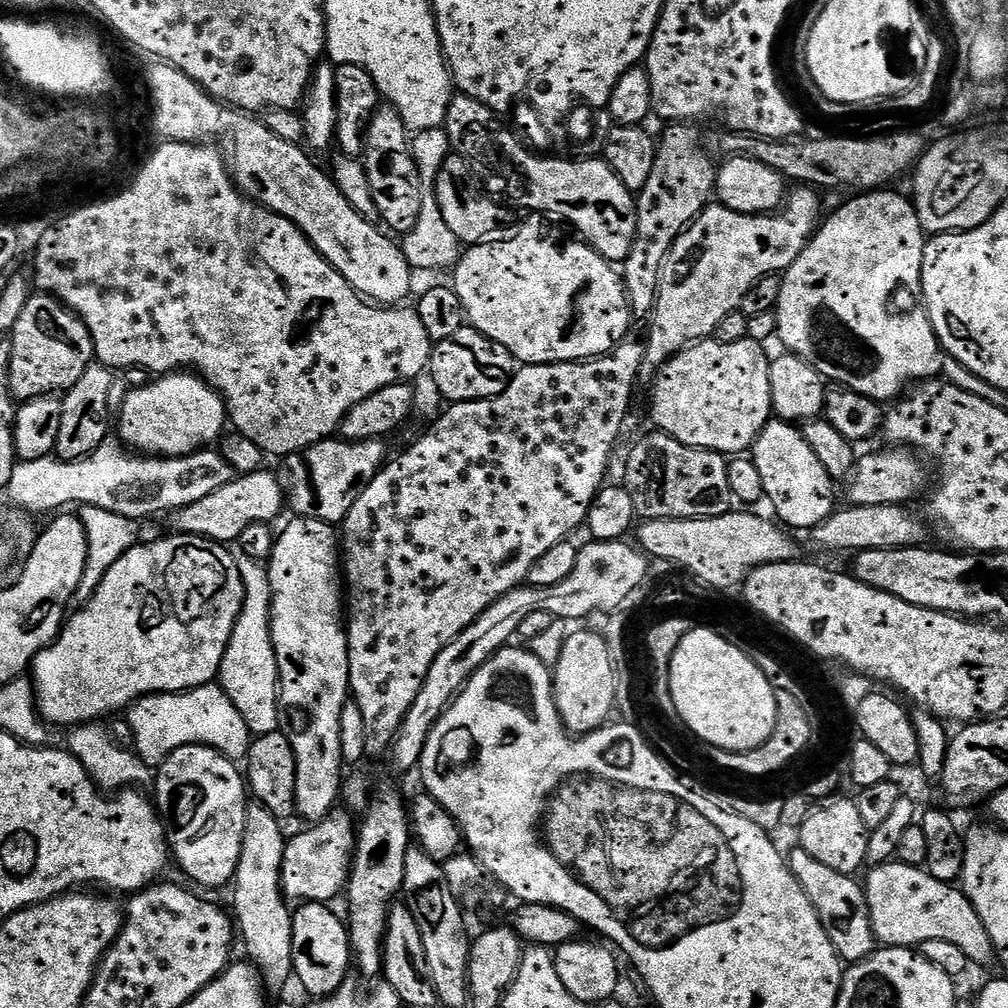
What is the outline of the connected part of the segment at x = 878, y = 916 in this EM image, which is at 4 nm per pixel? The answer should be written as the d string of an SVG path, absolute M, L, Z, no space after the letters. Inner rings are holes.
M899 862L877 864L871 871L868 880L863 881L864 893L868 899L872 929L881 945L889 948L915 949L922 942L930 942L930 938L935 938L962 949L969 965L997 963L996 946L990 934L986 932L982 918L978 918L978 910L974 910L974 906L968 901L968 895L955 883L934 878L924 868L915 868Z

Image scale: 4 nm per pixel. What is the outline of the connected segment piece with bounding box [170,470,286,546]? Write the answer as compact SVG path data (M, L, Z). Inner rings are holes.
M269 470L245 472L237 475L222 490L214 490L214 494L206 494L202 502L194 502L185 508L175 509L170 519L177 533L186 536L205 536L208 540L217 540L225 546L239 541L242 530L246 526L275 521L275 516L286 508L286 488L274 473Z

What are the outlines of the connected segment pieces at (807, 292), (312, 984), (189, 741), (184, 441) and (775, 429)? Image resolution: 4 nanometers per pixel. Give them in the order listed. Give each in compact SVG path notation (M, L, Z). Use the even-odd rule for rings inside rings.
M868 190L863 194L856 194L853 200L848 200L844 205L841 206L840 209L837 210L836 213L833 214L832 217L825 219L823 223L817 227L813 237L808 241L808 245L804 247L802 250L802 254L798 254L798 258L796 261L792 263L789 268L783 273L782 276L782 294L778 298L778 302L776 303L776 307L774 309L776 317L778 318L778 330L776 331L776 336L778 340L781 340L782 343L785 344L787 351L791 353L791 355L798 356L805 360L806 362L810 362L812 366L814 366L814 370L818 370L820 375L824 377L825 381L831 382L833 385L839 386L841 388L849 388L850 390L854 390L858 394L862 394L866 398L870 398L871 400L877 402L885 402L884 400L888 400L887 402L892 402L897 399L911 385L913 382L923 382L926 380L930 380L936 377L939 377L941 373L944 371L944 362L946 359L945 353L942 351L940 346L940 340L936 336L935 330L932 328L932 323L930 322L930 318L928 317L928 309L924 307L924 291L922 290L922 286L920 283L922 282L922 258L924 257L924 245L926 243L926 233L924 231L923 226L920 224L920 219L918 218L918 214L916 213L916 205L913 203L911 199L908 200L904 196L899 196L896 192L888 192L892 190Z
M305 901L294 911L292 918L292 964L293 973L300 980L311 997L323 998L330 996L341 988L349 977L349 968L352 968L351 944L345 921L330 910L329 905Z
M214 682L186 693L162 692L144 696L127 709L126 719L130 722L130 730L134 730L135 753L154 769L159 769L174 750L196 744L218 749L229 760L240 762L247 757L252 741L244 716L228 693Z
M191 371L161 375L140 388L132 388L129 393L120 408L118 436L137 453L188 456L215 445L225 435L228 410L223 398Z
M779 418L769 420L752 445L750 458L758 466L758 474L762 474L767 503L776 507L775 515L781 525L811 530L837 507L833 478L826 474L826 466L818 462L818 454L810 450L810 442L806 442L803 431L795 423Z

